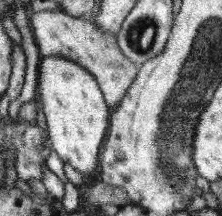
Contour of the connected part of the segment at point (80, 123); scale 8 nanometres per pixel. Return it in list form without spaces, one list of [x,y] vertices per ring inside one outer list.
[[[60,55],[43,57],[38,66],[37,95],[43,104],[42,111],[46,116],[49,139],[53,150],[64,163],[70,164],[75,170],[88,176],[96,170],[100,162],[100,150],[109,134],[111,125],[110,106],[105,101],[105,94],[98,79],[80,64]]]

